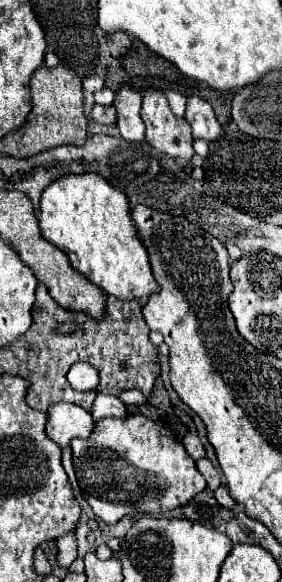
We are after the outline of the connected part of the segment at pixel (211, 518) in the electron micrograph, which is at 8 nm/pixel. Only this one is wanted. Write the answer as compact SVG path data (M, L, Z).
M203 490L201 494L197 494L187 506L183 506L183 514L189 520L209 528L219 528L221 524L233 518L233 512L229 508L223 508L219 506L219 502L215 502L215 496L211 490Z

